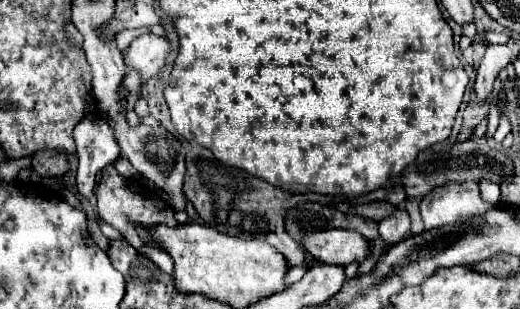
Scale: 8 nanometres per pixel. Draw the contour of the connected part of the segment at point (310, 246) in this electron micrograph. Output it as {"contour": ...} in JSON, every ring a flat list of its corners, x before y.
{"contour":[[324,230,306,234,300,240,302,250,316,262,346,266,350,262,362,262,368,258,368,242,350,230]]}

